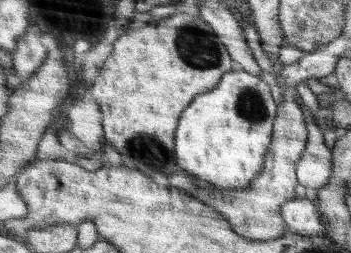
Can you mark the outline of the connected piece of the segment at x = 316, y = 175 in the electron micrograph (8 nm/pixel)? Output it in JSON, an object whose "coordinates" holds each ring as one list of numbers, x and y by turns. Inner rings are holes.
{"coordinates":[[296,94,294,100,302,109,308,132,306,149,302,152,295,167,297,180,304,187,312,187,312,189,319,190,329,184,330,181,330,176,333,172,332,151,326,147,323,137,324,131,316,123,315,118,309,108,303,103,299,94]]}

